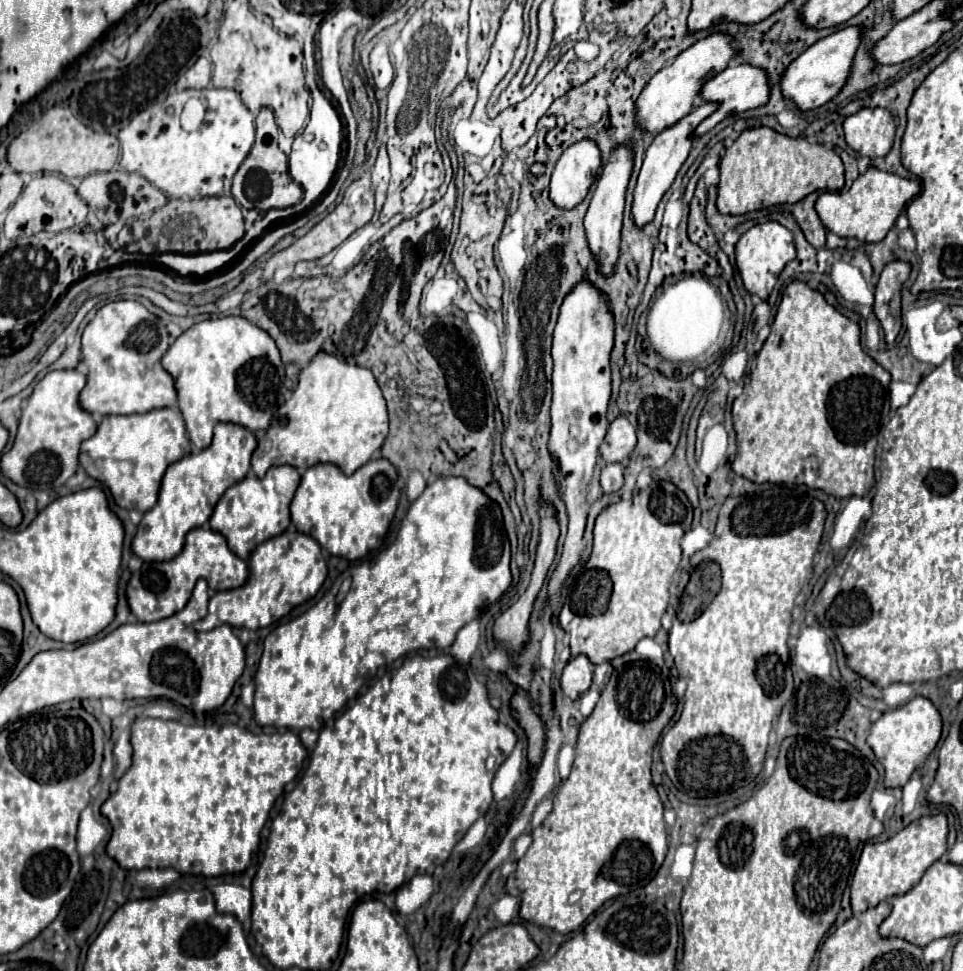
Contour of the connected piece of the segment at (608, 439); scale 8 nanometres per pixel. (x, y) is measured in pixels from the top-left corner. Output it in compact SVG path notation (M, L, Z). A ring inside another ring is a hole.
M619 415L607 429L607 435L599 447L601 457L611 463L611 461L623 461L629 457L629 453L635 447L635 429L627 421L625 415Z

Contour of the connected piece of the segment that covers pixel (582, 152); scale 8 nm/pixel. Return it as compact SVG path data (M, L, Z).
M581 139L563 151L551 177L551 201L571 209L581 203L601 167L601 151L591 139Z

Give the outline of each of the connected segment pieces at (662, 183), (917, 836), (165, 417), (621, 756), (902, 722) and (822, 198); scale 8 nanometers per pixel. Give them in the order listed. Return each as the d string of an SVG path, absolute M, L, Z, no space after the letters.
M701 103L699 107L695 107L689 115L685 115L683 119L679 119L679 123L663 129L655 139L653 143L647 147L645 151L645 159L643 159L643 167L641 167L641 173L639 173L639 179L637 179L637 187L635 187L635 201L633 201L633 221L641 227L645 223L649 223L655 215L655 209L661 201L661 197L665 195L665 191L671 187L677 171L681 169L681 165L685 163L689 151L691 151L691 145L693 145L693 131L695 127L707 119L715 109L719 107L719 103Z
M939 813L933 817L919 817L911 821L905 829L883 843L867 843L861 851L851 883L853 915L875 907L887 897L907 893L913 885L917 885L925 869L947 851L947 831L947 817Z
M155 409L143 415L107 415L97 433L81 443L79 465L93 479L105 483L119 507L137 509L141 513L155 505L163 471L175 459L191 453L183 415L179 409Z
M633 661L613 671L593 713L579 729L575 745L577 757L571 775L559 785L551 813L533 829L531 847L517 861L517 871L509 877L512 879L506 881L507 892L521 900L520 918L559 933L571 933L577 931L605 901L645 887L651 881L651 869L655 877L667 853L667 833L663 803L651 779L651 751L673 717L675 703L677 699L657 665L649 661Z
M913 697L899 709L885 711L871 727L867 743L875 751L875 757L885 767L885 787L903 787L911 773L927 761L941 737L941 715L927 697Z
M869 167L867 173L857 177L857 181L851 185L849 191L821 193L815 203L815 209L823 225L831 233L839 237L857 237L863 243L875 243L875 241L881 241L889 233L899 213L915 195L919 195L919 191L921 191L921 185L917 181L903 179L899 175L891 175L887 171Z

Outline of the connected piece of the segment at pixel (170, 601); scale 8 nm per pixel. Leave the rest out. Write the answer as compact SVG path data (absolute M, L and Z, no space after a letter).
M197 527L187 533L185 547L177 557L163 563L145 563L141 571L131 577L127 587L127 599L131 611L137 615L139 621L161 621L165 617L179 613L187 605L199 577L207 579L213 591L227 591L247 583L247 575L249 575L247 561L239 559L227 547L223 535L205 527Z

